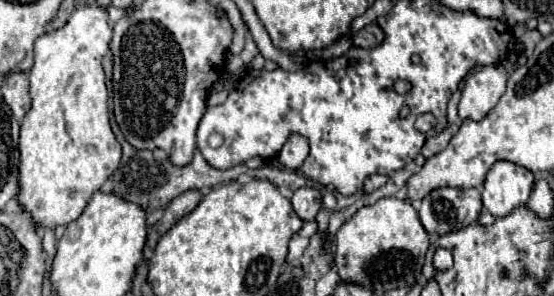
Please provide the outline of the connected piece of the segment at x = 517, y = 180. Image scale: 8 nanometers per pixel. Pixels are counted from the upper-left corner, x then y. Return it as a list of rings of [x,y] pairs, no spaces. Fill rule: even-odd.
[[[497,161],[483,185],[483,205],[495,217],[505,217],[527,203],[535,185],[535,175],[515,163]]]

